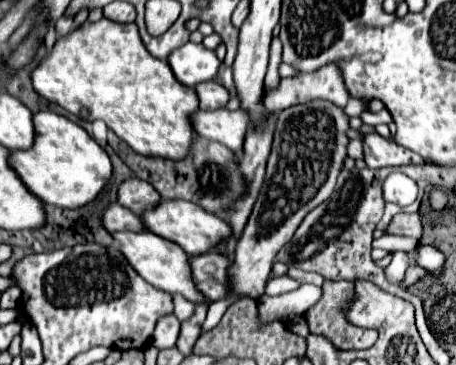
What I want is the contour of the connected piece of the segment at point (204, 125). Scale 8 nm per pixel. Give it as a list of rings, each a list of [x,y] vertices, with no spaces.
[[[216,109],[216,111],[196,111],[190,117],[192,129],[196,135],[218,141],[232,149],[232,153],[242,155],[242,143],[244,143],[244,129],[248,129],[248,117],[242,109],[228,111],[228,109]]]

